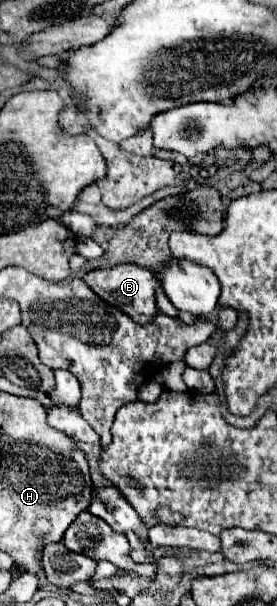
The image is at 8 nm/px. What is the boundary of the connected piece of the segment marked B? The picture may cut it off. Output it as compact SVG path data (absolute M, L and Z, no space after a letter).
M118 264L114 268L98 268L98 270L90 270L82 276L82 280L108 304L116 306L118 310L122 310L124 314L128 314L136 324L146 324L152 320L152 316L156 314L156 286L160 286L160 282L156 280L156 276L148 270L142 268L138 264Z

